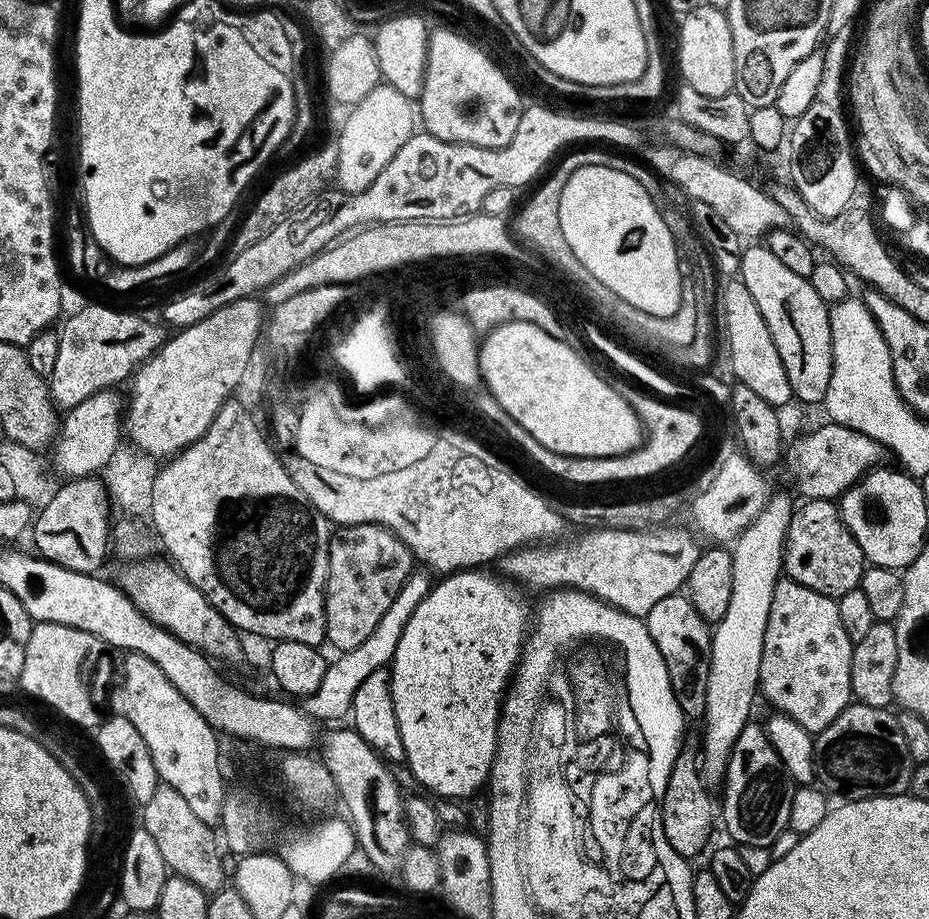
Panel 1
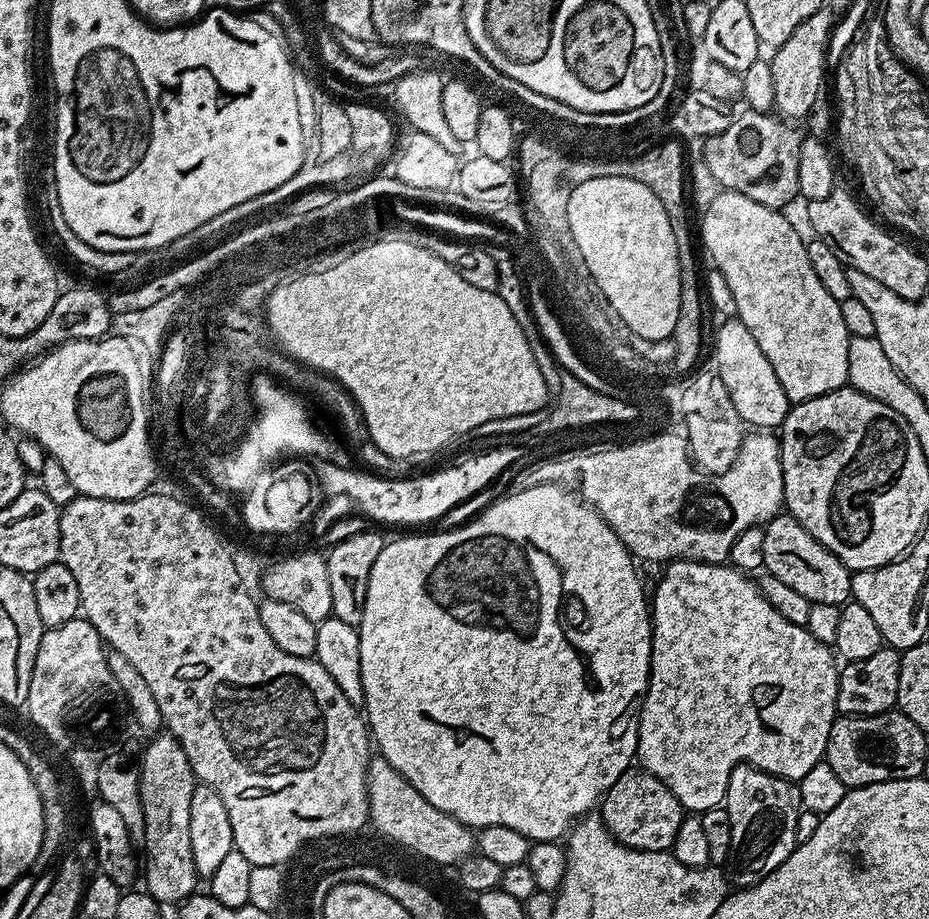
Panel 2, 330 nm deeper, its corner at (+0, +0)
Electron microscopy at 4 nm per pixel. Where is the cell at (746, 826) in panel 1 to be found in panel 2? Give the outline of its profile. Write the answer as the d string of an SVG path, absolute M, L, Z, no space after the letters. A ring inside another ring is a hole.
M739 764L734 766L730 774L728 789L724 795L723 807L730 814L730 857L731 867L736 867L740 873L737 874L737 885L747 886L756 884L760 877L769 876L790 854L796 849L796 831L798 830L798 814L800 813L800 790L791 780L783 780L780 776L770 774L766 770L756 768L753 764Z

